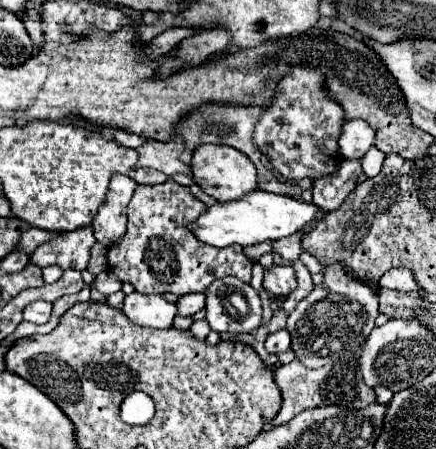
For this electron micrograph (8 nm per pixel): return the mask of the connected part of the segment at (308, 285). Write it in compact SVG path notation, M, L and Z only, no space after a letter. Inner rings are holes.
M297 259L297 261L291 261L291 265L293 265L293 269L295 269L295 277L297 277L297 287L291 291L291 295L287 295L287 299L285 299L285 303L283 303L283 311L289 315L293 309L295 309L295 305L303 299L303 297L307 297L307 293L311 293L311 289L313 289L313 281L311 281L311 273L307 271L307 267Z

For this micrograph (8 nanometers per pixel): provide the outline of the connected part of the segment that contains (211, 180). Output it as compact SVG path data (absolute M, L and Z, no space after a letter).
M201 145L191 159L191 175L193 181L217 201L235 201L241 199L245 193L257 189L257 169L251 161L239 153L237 149L225 145Z

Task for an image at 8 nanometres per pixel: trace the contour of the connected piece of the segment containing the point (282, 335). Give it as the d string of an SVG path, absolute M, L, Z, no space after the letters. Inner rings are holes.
M279 329L279 331L275 331L275 333L269 333L269 337L267 337L267 341L265 341L267 351L269 351L269 353L275 353L275 355L287 351L289 345L291 345L291 335L289 335L287 329Z

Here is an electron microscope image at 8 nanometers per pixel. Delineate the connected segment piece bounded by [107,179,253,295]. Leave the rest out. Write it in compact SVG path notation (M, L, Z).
M167 179L161 185L137 185L127 209L127 233L121 243L109 247L109 265L113 273L131 283L139 293L175 293L187 295L205 291L215 279L233 275L243 283L251 281L251 261L245 257L241 245L223 249L203 245L187 229L207 209L205 203L189 193L189 187Z

